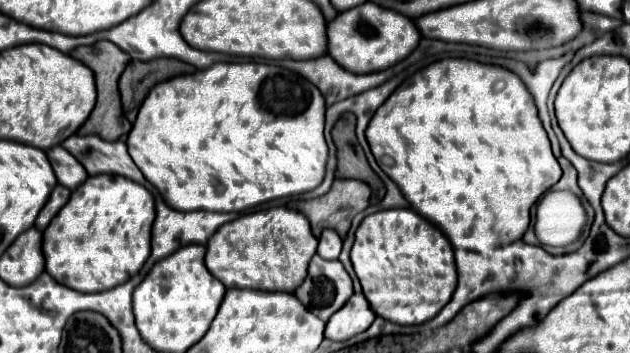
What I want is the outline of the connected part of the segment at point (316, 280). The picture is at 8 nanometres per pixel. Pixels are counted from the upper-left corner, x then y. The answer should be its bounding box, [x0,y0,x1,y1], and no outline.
[295,256,353,322]

